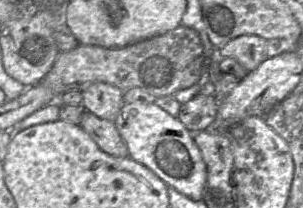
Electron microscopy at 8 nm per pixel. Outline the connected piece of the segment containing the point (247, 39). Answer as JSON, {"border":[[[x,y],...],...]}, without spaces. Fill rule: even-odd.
{"border":[[[257,35],[236,37],[218,48],[219,55],[235,58],[248,72],[255,70],[267,59],[267,40]]]}

